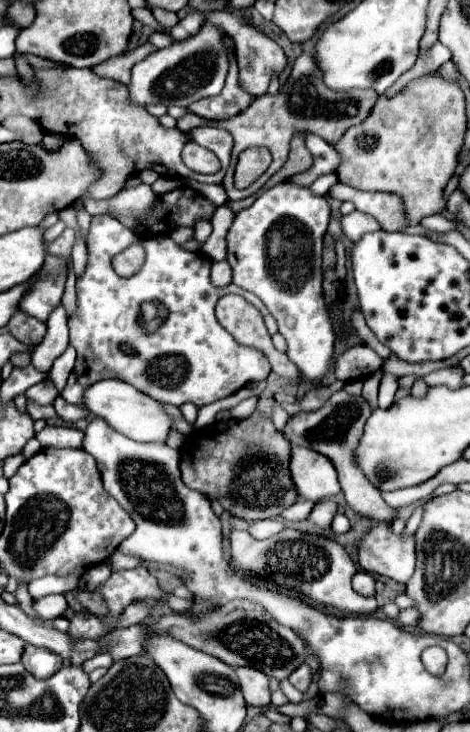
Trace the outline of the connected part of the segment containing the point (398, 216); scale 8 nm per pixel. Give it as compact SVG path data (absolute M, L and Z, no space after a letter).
M333 184L329 188L329 198L341 200L341 202L353 202L359 212L371 214L381 222L383 230L401 230L405 228L405 216L401 208L401 200L395 194L385 192L363 192L357 188L351 188L347 184Z

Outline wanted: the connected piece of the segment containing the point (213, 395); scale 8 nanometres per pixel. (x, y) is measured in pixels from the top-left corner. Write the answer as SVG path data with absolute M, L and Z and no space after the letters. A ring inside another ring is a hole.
M93 216L89 226L89 236L87 236L87 266L85 266L85 272L77 278L77 310L69 318L69 344L77 350L77 360L61 396L69 404L85 408L83 394L91 384L105 378L117 378L121 382L135 386L139 392L163 404L183 406L191 402L195 406L205 406L235 394L247 382L265 380L271 372L271 366L265 354L255 348L241 348L241 344L237 344L231 338L231 334L227 334L227 330L215 318L215 304L227 292L245 296L261 312L265 312L265 304L255 294L241 290L235 284L229 284L227 288L215 288L209 280L211 258L199 252L181 250L167 236L161 240L143 240L141 246L145 248L145 254L147 254L143 268L131 278L117 276L111 266L113 256L123 252L127 246L135 244L137 240L139 238L129 228L125 228L119 220L111 216ZM143 302L159 302L167 310L167 318L151 334L147 334L139 324L139 312Z

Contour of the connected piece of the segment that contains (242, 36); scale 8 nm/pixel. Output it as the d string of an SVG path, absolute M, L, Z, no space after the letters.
M219 24L219 26L235 42L235 56L237 56L237 66L239 66L239 84L241 84L241 88L245 92L253 94L253 96L265 94L271 76L281 74L281 70L287 64L287 56L283 54L281 46L251 24Z

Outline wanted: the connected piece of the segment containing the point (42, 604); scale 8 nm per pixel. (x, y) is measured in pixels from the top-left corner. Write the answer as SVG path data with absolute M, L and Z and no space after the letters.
M49 594L32 603L34 610L45 620L53 620L61 616L67 608L67 600L63 594Z

